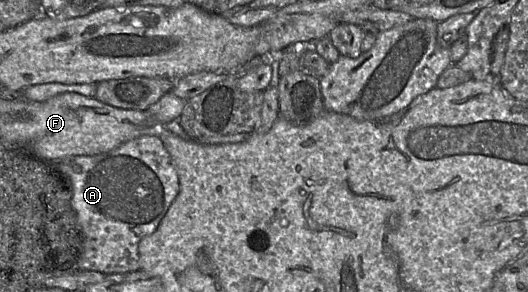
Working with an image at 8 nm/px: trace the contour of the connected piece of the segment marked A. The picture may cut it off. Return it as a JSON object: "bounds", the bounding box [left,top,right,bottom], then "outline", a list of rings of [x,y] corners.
{"bounds":[46,133,179,274],"outline":[[[148,133],[105,153],[46,162],[53,168],[53,173],[66,179],[72,187],[72,206],[85,235],[84,253],[76,269],[103,274],[140,270],[139,241],[156,230],[179,192],[178,173],[161,139],[155,133]]]}

